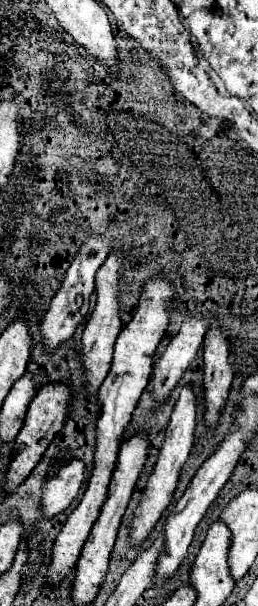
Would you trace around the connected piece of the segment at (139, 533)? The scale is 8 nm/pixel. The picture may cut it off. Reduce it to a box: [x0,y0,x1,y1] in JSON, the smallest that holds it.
[129,385,195,547]

